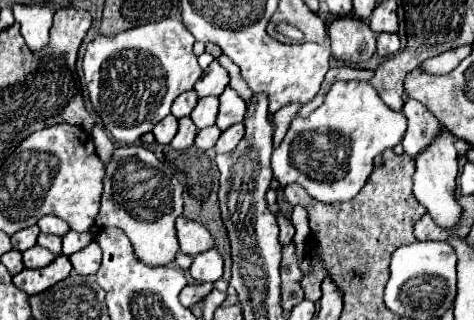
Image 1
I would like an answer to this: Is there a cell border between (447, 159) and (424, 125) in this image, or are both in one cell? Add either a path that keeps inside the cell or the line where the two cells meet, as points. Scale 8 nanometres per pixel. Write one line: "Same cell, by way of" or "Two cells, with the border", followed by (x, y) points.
Two cells, with the border (415, 161), (417, 155), (420, 155), (421, 151), (424, 151), (428, 146), (431, 146), (437, 135), (440, 135), (443, 129), (445, 129)

